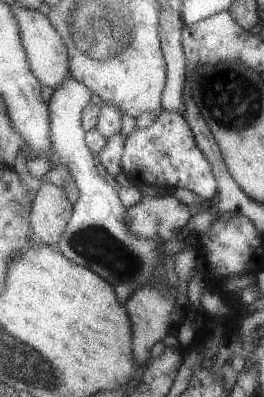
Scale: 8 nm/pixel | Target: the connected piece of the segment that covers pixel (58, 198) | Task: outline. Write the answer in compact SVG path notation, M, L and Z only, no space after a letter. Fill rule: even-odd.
M42 182L32 200L29 219L37 244L56 247L72 214L73 204L58 185Z

